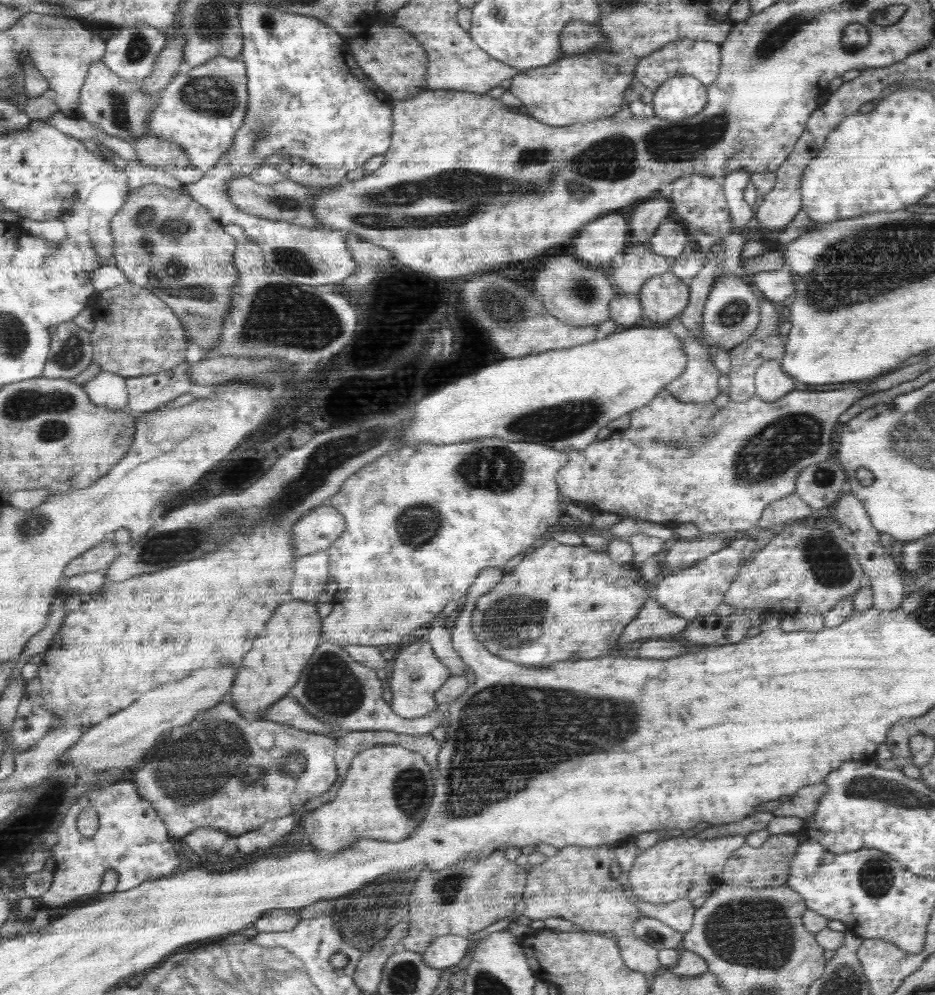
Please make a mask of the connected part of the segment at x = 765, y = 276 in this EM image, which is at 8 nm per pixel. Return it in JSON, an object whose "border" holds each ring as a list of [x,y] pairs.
{"border":[[[788,263],[781,270],[762,272],[752,275],[750,279],[762,298],[774,304],[782,303],[785,298],[796,292],[793,274]]]}

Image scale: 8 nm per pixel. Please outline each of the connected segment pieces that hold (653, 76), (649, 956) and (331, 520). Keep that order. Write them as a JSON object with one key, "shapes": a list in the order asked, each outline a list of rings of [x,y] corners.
{"shapes":[[[[680,39],[674,43],[668,43],[667,46],[659,48],[658,51],[651,52],[644,56],[638,64],[636,78],[654,92],[658,87],[666,83],[676,75],[692,75],[703,81],[704,84],[712,84],[719,76],[722,66],[722,46],[714,41]]],[[[631,933],[618,937],[620,939],[620,952],[623,953],[623,962],[633,972],[640,972],[653,977],[660,970],[658,952],[640,938]]],[[[324,502],[291,528],[296,558],[327,549],[344,532],[346,521],[336,507]]]]}

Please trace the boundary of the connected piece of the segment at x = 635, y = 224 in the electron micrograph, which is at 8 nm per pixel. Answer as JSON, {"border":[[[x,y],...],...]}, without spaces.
{"border":[[[654,198],[640,204],[629,218],[630,246],[648,244],[657,228],[666,221],[672,208],[671,201],[667,198]]]}

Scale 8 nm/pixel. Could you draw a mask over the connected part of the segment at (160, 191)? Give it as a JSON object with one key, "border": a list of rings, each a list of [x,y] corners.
{"border":[[[164,184],[134,190],[112,228],[117,266],[130,281],[164,299],[182,319],[190,343],[206,350],[207,358],[214,356],[224,323],[236,306],[238,240],[195,197]]]}

